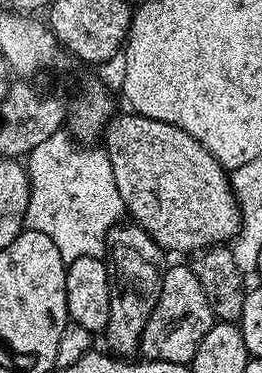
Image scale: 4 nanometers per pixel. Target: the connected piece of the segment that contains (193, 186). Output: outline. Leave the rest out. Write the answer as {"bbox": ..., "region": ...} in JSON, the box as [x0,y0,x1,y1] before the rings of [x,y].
{"bbox":[102,113,240,253],"region":[[[135,113],[127,114],[117,114],[112,122],[104,128],[102,147],[103,150],[108,152],[110,169],[114,171],[114,185],[118,185],[118,193],[122,197],[124,210],[130,216],[131,222],[141,227],[159,247],[163,247],[165,252],[168,253],[172,253],[172,251],[192,251],[191,253],[199,253],[208,250],[209,247],[219,247],[234,240],[240,234],[240,207],[235,199],[234,192],[232,192],[230,175],[226,168],[197,139],[190,137],[190,133],[186,133],[166,121],[154,121],[150,117],[142,117]]]}

